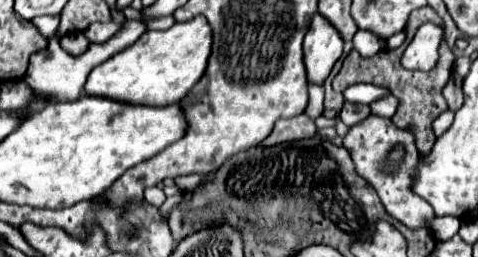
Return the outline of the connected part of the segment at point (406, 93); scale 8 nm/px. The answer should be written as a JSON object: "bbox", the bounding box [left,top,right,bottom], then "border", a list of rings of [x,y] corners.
{"bbox":[334,42,454,154],"border":[[[444,42],[442,48],[440,48],[440,60],[438,64],[434,66],[434,70],[430,72],[412,72],[412,70],[406,70],[402,64],[400,64],[400,58],[402,58],[402,48],[396,48],[396,50],[390,50],[390,48],[384,48],[380,50],[376,56],[372,58],[364,58],[360,56],[356,50],[352,50],[336,80],[334,82],[370,82],[370,84],[378,84],[378,86],[386,86],[388,90],[392,90],[392,94],[396,98],[400,98],[400,108],[398,112],[394,114],[392,122],[396,124],[398,128],[412,128],[412,134],[416,138],[416,144],[420,148],[420,154],[428,154],[432,144],[436,142],[436,136],[432,132],[432,122],[436,116],[440,116],[444,110],[448,110],[448,104],[446,104],[446,98],[442,96],[442,88],[446,86],[448,78],[452,76],[452,66],[454,66],[454,54],[452,50],[448,48],[448,44]]]}

